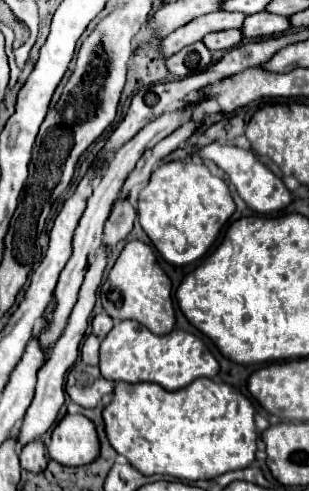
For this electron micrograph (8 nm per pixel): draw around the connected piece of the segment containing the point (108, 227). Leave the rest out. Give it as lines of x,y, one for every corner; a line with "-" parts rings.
118,197
112,205
112,211
110,211
110,217
106,219
106,225
104,225
104,237
102,237
102,243
104,247
110,251
118,241
126,239
128,233
132,231
132,225
134,225
134,219
136,219
136,209
132,207
130,199
128,197

